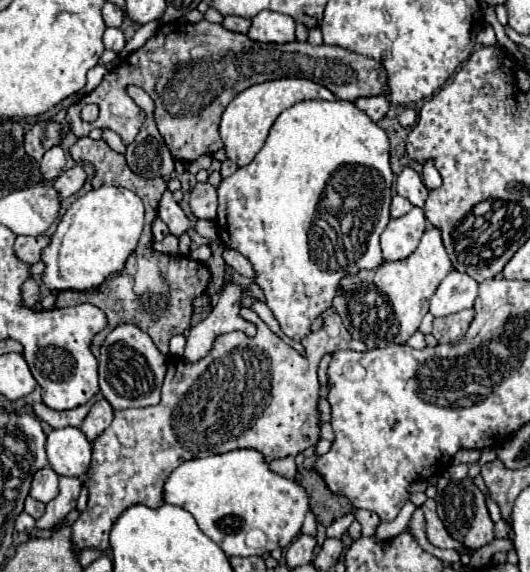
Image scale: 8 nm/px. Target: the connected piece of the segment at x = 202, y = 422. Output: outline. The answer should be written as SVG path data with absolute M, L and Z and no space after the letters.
M248 307L240 309L240 317L254 323L258 327L254 337L244 335L242 331L232 331L214 343L214 349L198 363L186 365L178 357L170 359L170 369L166 373L162 385L162 399L156 407L142 409L122 409L114 413L114 421L110 427L94 441L92 445L92 465L84 475L82 483L88 487L88 507L72 525L72 545L76 551L82 549L100 549L110 551L110 529L114 521L130 507L130 505L146 505L158 507L160 493L166 477L184 461L196 457L208 457L216 453L228 453L234 449L256 449L264 453L264 461L270 463L280 457L296 457L304 449L312 447L318 437L318 361L324 353L332 353L338 349L354 349L366 351L366 345L358 339L352 339L348 329L344 327L340 315L330 315L324 319L324 327L318 333L310 333L304 337L302 345L306 349L306 359L300 357L290 345L286 345L280 337L276 337L266 323Z

